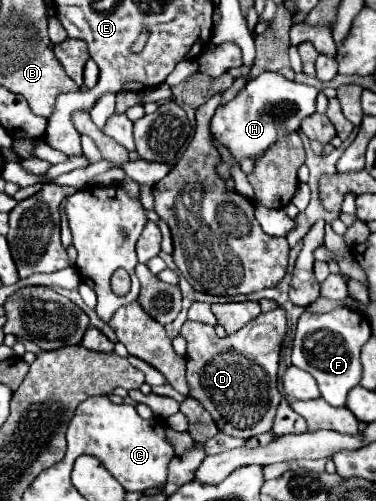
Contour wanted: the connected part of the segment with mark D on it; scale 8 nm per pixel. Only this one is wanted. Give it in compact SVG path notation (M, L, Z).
M277 307L271 313L261 313L237 333L225 335L225 339L219 339L211 325L185 321L181 337L187 341L185 359L189 395L199 399L225 435L249 439L271 431L281 401L277 391L277 367L285 331L287 319L283 307Z

